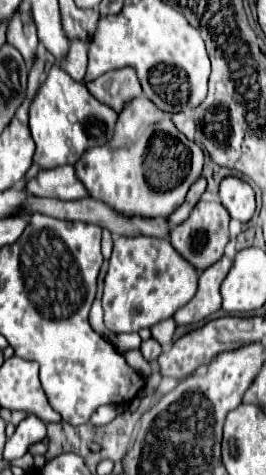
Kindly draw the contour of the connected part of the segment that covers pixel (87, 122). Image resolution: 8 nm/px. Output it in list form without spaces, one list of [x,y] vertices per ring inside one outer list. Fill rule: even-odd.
[[[57,63],[49,69],[29,107],[29,129],[37,145],[33,161],[41,169],[59,165],[73,165],[81,153],[95,145],[105,145],[117,121],[117,113],[105,103],[97,101],[81,81],[73,81]]]

